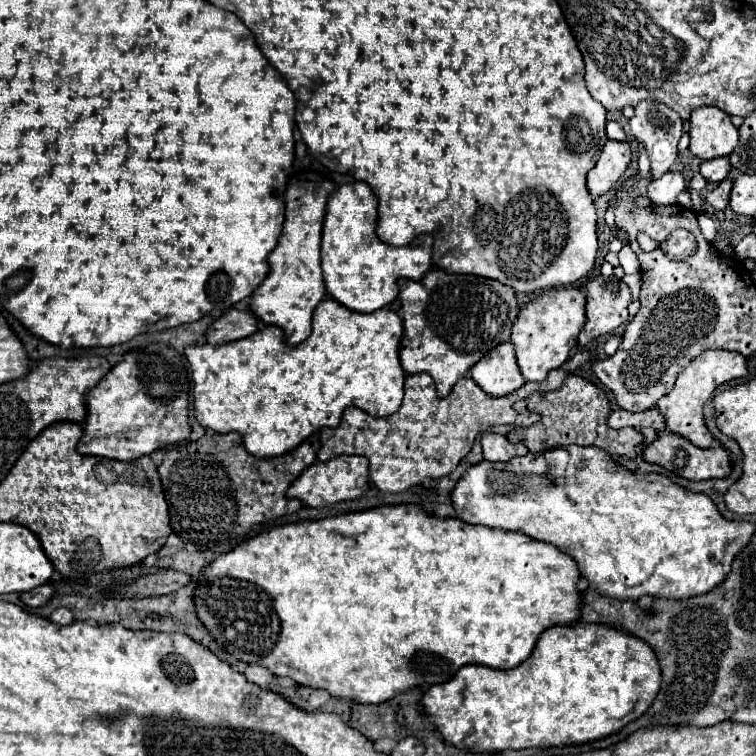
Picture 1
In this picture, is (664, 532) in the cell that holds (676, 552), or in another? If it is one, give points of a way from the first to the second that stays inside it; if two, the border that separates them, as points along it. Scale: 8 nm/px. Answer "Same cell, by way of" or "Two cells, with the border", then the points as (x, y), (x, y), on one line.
Same cell, by way of (669, 542)

